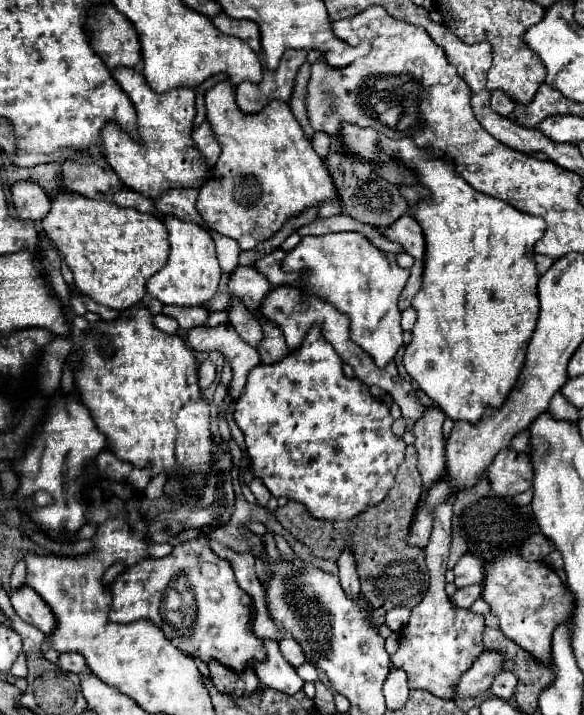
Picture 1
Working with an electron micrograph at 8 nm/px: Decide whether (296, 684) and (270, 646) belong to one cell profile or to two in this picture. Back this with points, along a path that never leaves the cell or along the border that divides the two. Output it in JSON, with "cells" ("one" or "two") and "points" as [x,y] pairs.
{"cells":"one","points":[[282,665]]}

